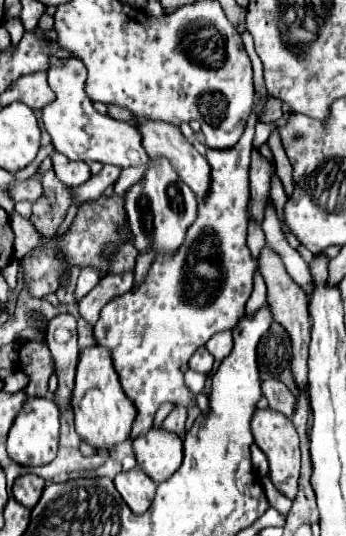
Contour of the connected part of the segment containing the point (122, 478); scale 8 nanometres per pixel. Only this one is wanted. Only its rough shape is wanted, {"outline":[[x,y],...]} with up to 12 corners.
{"outline":[[140,469],[118,473],[114,485],[134,513],[144,513],[156,483]]}

